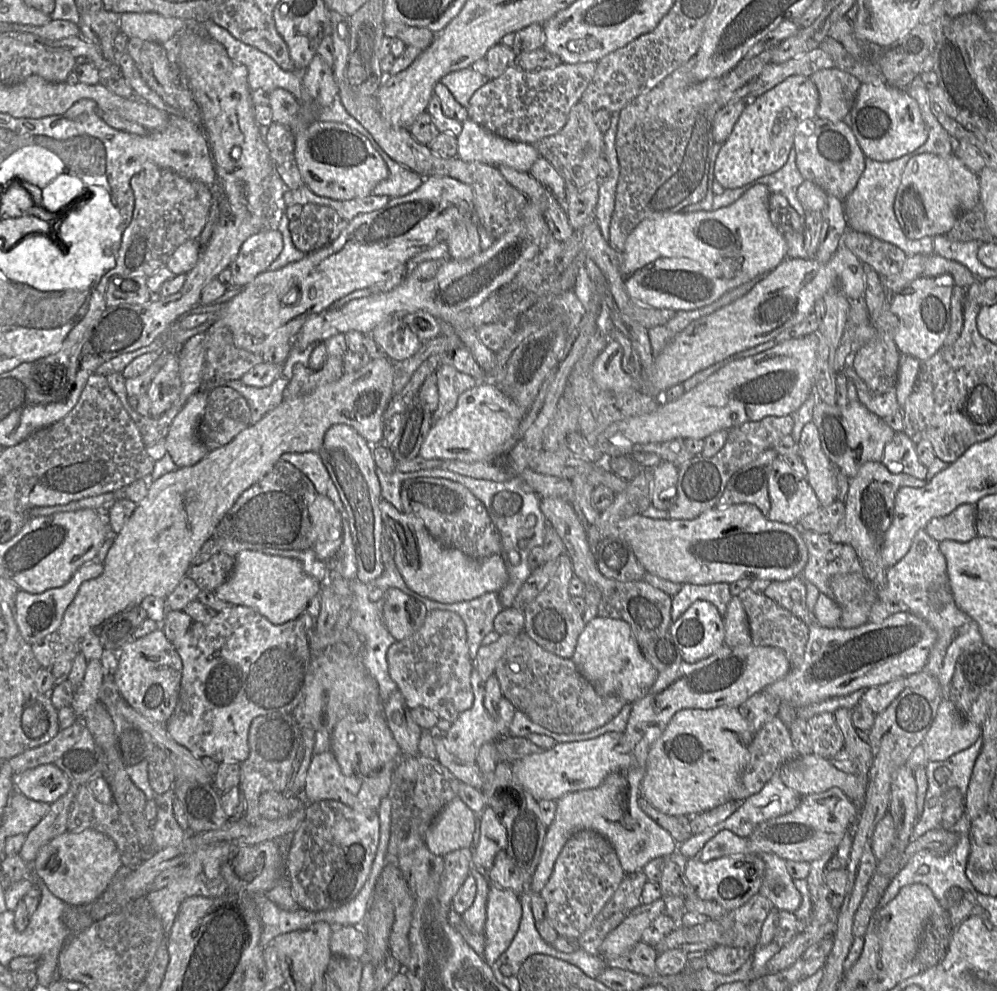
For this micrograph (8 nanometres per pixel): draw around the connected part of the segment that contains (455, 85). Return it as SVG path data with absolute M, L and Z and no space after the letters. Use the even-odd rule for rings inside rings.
M470 67L450 72L440 79L456 101L465 108L475 91L488 81L487 76L479 74Z

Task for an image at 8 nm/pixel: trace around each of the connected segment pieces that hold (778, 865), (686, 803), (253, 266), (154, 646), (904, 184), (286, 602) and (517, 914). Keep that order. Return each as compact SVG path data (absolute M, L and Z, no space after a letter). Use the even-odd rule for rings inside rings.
M773 853L758 854L765 862L765 876L760 893L772 906L780 910L795 912L802 902L802 895L789 875L786 860Z
M738 708L678 711L649 749L641 796L672 816L693 816L732 801L732 789L748 763L753 736Z
M278 230L261 231L250 236L230 264L231 280L227 287L243 288L259 274L268 270L283 250L282 234Z
M158 626L155 631L139 639L131 640L121 647L120 651L118 651L118 666L113 679L117 685L121 698L132 708L155 722L165 724L172 715L177 704L181 676L181 657L173 646L173 643L166 638L161 626Z
M931 153L917 155L909 160L897 190L894 212L908 239L946 235L963 212L980 202L978 174L968 169L956 155L940 156Z
M244 550L236 555L232 573L214 594L232 605L253 608L272 624L281 625L297 619L307 602L319 595L320 589L321 583L308 576L298 560Z
M492 885L487 900L487 916L483 936L484 960L491 967L509 948L520 925L522 907L511 890Z

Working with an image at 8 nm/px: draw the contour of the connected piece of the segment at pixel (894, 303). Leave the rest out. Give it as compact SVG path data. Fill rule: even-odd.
M944 274L934 278L916 278L900 292L890 294L890 310L898 318L894 342L901 355L910 355L924 362L943 346L951 324L951 298L954 287L953 276Z

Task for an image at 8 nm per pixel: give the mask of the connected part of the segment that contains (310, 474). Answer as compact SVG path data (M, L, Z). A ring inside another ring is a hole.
M318 452L285 453L280 460L289 462L313 483L317 494L327 496L339 514L347 514L338 491Z

